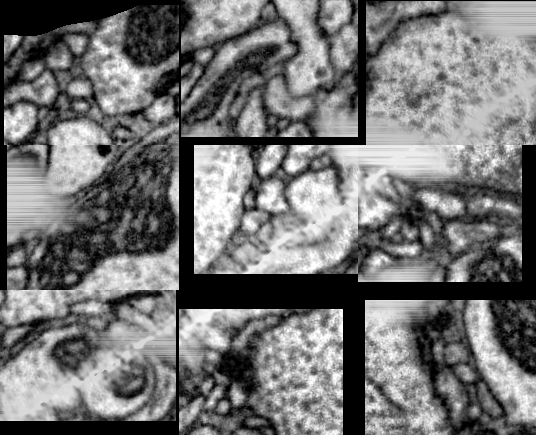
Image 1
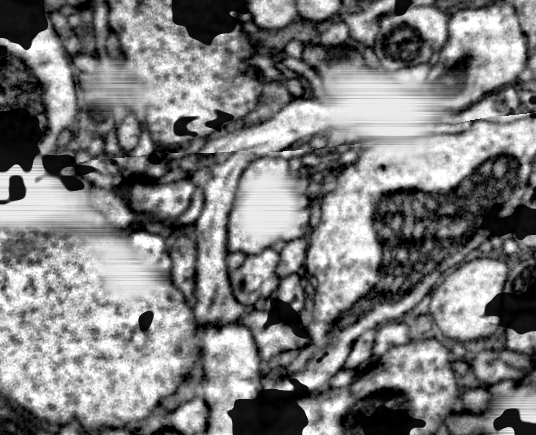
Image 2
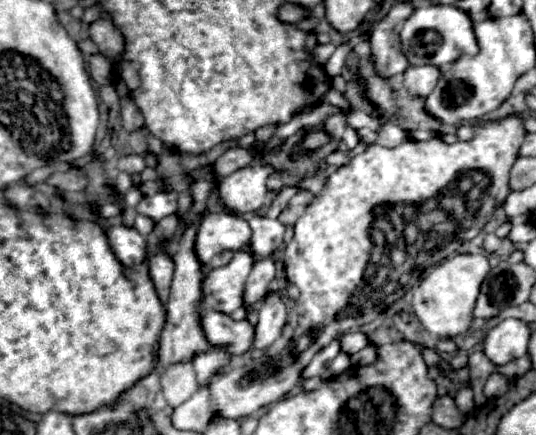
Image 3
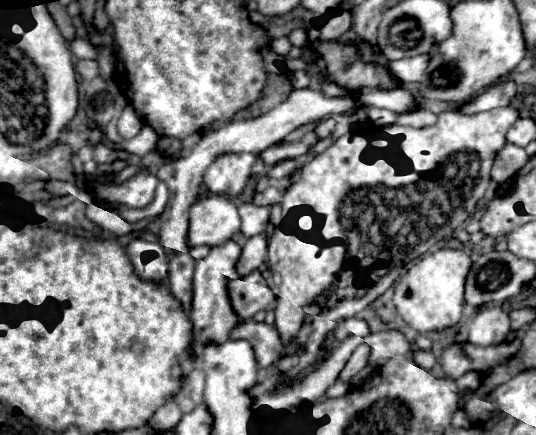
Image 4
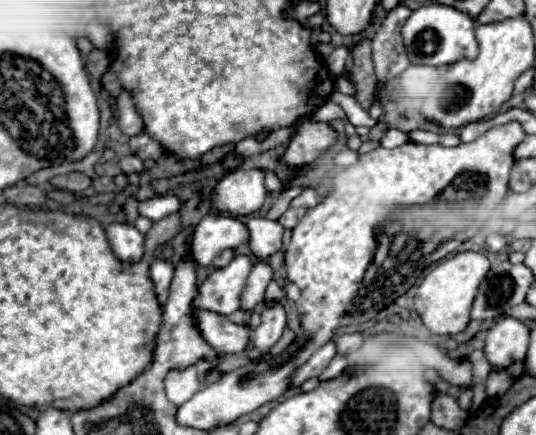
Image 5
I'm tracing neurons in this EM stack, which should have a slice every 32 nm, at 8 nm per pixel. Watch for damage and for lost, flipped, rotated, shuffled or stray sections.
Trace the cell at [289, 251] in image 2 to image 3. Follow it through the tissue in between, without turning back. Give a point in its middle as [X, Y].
[263, 272]

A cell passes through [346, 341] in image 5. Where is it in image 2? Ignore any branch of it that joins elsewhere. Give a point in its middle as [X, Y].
[390, 335]

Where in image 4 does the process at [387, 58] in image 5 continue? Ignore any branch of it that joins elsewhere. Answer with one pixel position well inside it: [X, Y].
[367, 18]

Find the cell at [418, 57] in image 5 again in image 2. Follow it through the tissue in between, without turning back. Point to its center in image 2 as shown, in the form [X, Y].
[431, 24]

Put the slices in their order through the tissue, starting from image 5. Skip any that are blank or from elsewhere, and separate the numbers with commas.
5, 3, 1, 4, 2

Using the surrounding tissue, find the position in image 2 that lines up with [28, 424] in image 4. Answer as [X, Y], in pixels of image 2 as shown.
[29, 413]

